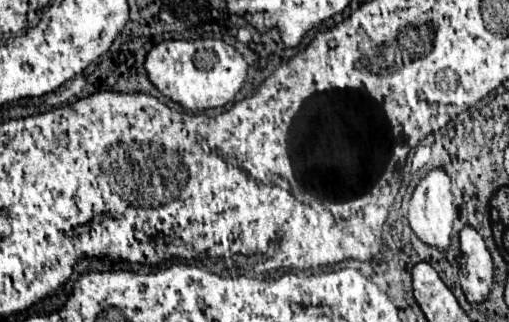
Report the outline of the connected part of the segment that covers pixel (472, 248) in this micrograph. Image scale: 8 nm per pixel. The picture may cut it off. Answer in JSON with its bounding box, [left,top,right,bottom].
[459,225,493,303]

